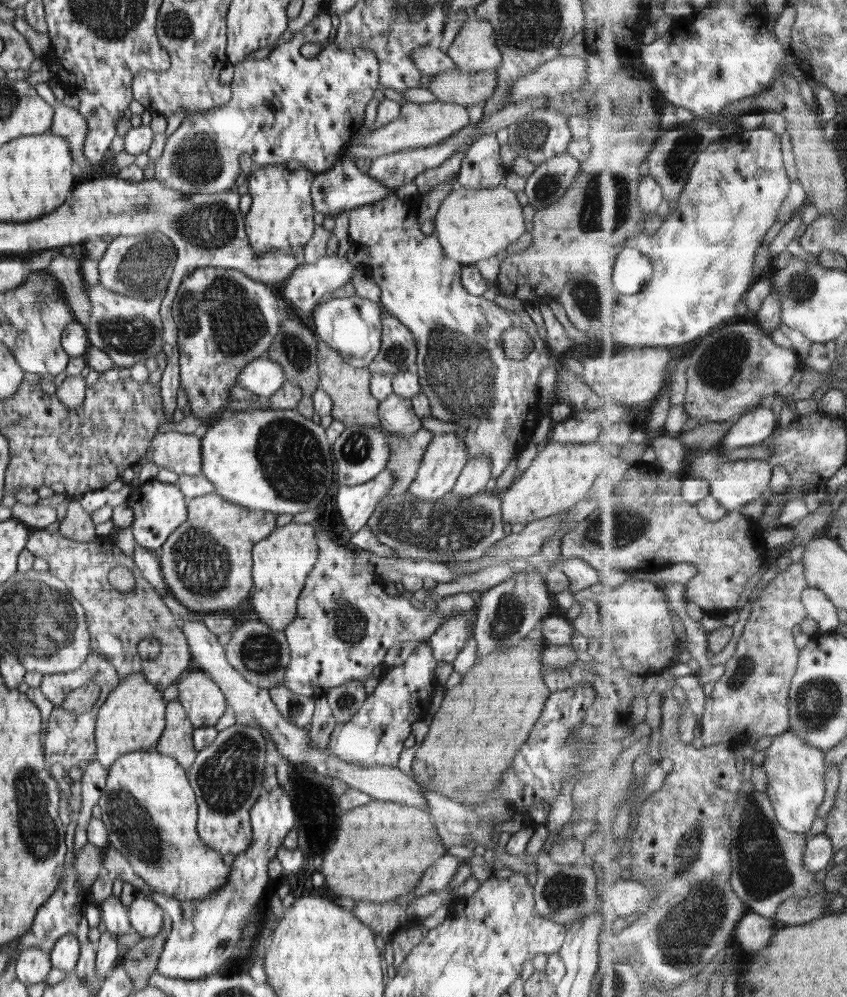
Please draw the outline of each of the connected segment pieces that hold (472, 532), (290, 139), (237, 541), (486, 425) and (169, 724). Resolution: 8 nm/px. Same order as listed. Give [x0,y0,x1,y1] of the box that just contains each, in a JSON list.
[[365,490,504,562],[154,12,380,195],[158,491,277,614],[348,192,557,479],[154,701,197,771]]

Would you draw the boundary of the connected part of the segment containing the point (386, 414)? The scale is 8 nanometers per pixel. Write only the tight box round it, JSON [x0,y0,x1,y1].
[378,393,422,437]

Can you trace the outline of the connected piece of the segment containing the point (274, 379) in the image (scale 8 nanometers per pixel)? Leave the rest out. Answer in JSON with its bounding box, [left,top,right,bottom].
[236,357,284,398]

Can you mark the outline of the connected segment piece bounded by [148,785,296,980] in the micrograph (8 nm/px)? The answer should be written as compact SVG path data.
M274 786L260 795L250 811L252 842L246 852L236 855L232 863L231 878L216 894L200 900L176 900L152 894L150 900L158 902L172 918L172 930L166 938L164 949L155 970L162 976L182 980L198 980L217 974L228 958L234 957L242 929L248 925L248 915L263 902L268 884L268 863L276 856L284 837L294 828L294 810L286 788Z

